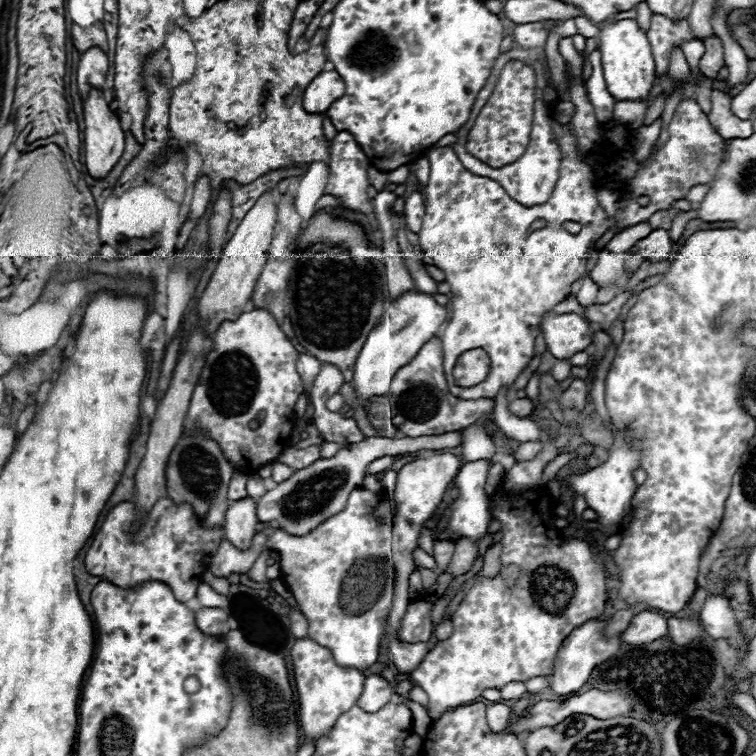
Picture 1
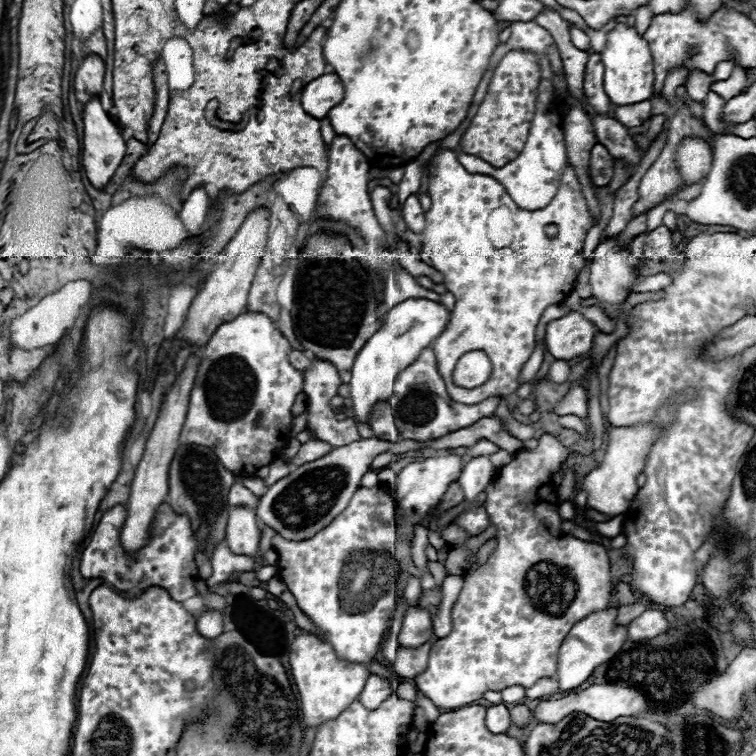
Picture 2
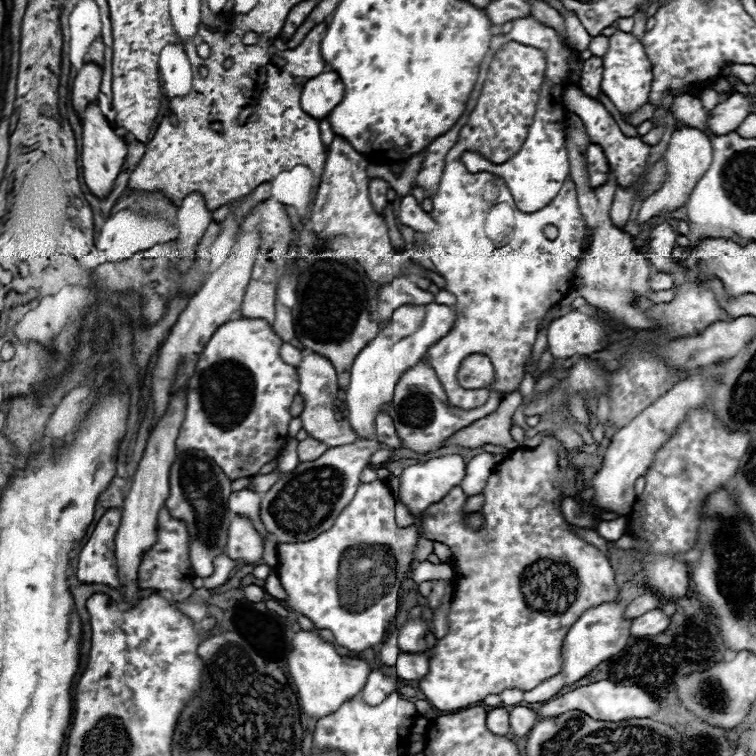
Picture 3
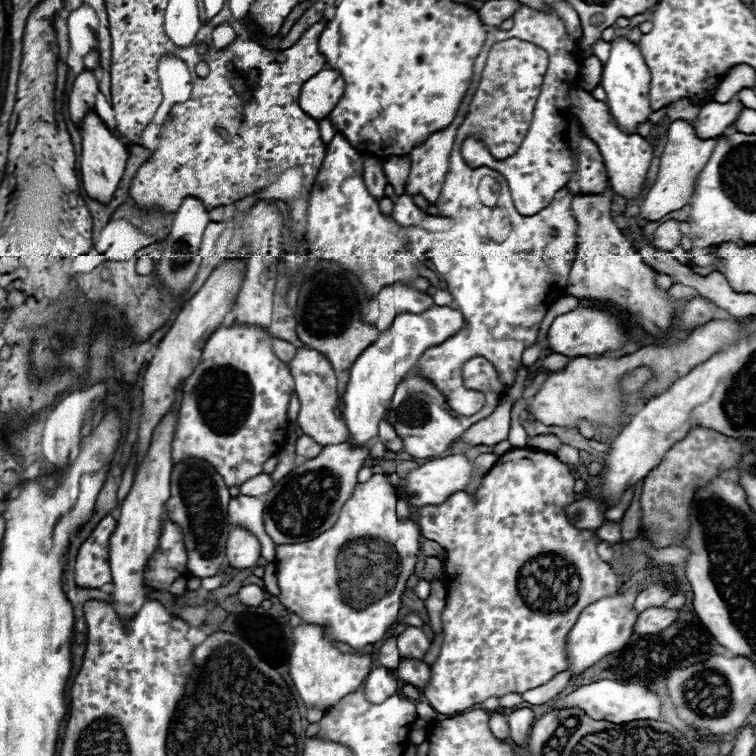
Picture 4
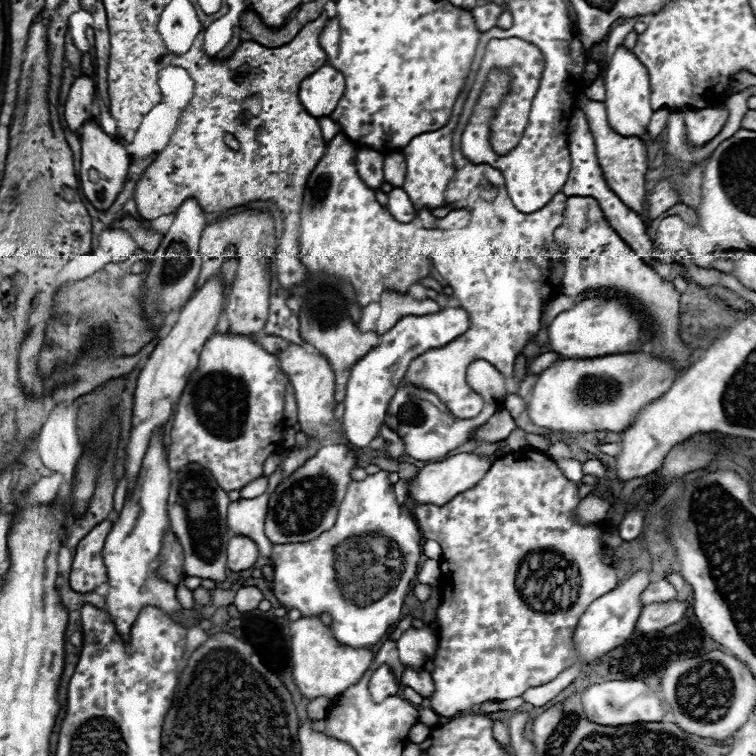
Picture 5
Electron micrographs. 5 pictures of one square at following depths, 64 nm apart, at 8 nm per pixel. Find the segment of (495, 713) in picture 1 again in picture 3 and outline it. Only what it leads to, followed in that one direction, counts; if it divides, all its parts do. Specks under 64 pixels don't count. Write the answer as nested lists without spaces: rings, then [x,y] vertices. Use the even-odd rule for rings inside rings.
[[[492,708],[488,710],[488,720],[486,726],[492,734],[496,736],[506,736],[510,732],[510,720],[508,720],[508,710],[506,708]]]

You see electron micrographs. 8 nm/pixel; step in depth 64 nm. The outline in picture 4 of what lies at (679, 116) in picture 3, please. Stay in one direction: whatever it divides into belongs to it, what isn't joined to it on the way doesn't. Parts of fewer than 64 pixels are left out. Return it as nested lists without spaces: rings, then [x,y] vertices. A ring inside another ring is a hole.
[[[676,100],[672,104],[666,106],[666,114],[670,120],[686,120],[686,122],[694,122],[696,116],[700,114],[700,104],[694,104],[690,100]]]

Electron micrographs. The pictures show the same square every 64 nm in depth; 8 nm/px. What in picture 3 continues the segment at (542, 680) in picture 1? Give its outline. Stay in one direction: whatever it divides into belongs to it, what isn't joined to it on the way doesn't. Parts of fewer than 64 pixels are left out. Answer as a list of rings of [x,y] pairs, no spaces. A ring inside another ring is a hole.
[[[556,674],[544,682],[540,682],[536,688],[524,692],[524,700],[526,702],[546,702],[550,700],[556,692],[560,692],[564,688],[564,678],[562,674]]]

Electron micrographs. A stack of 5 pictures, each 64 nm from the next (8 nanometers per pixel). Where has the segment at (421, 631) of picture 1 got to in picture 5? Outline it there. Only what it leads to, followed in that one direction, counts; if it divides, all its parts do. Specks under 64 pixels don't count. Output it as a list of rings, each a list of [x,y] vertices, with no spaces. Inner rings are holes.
[[[408,628],[396,642],[400,662],[404,666],[422,668],[424,662],[434,654],[436,640],[438,638],[436,634],[432,634],[430,628]]]

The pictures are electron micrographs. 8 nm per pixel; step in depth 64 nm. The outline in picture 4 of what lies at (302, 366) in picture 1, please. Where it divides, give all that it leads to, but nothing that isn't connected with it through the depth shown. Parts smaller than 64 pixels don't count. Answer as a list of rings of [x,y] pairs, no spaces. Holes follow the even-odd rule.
[[[274,340],[274,352],[282,362],[290,362],[296,356],[296,348],[286,340]]]

